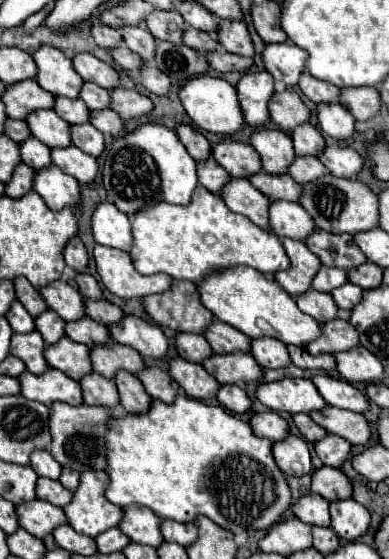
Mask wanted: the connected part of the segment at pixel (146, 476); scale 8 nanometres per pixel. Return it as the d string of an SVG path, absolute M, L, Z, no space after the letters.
M179 394L173 404L153 400L147 414L127 414L109 420L109 432L105 434L105 442L109 462L107 474L111 478L107 498L121 508L133 504L145 506L161 518L175 522L195 522L201 512L207 514L221 528L239 534L251 530L269 530L291 506L291 488L287 484L287 476L279 470L271 454L273 442L255 436L247 422L225 412L221 406L205 404L187 398L185 394Z

